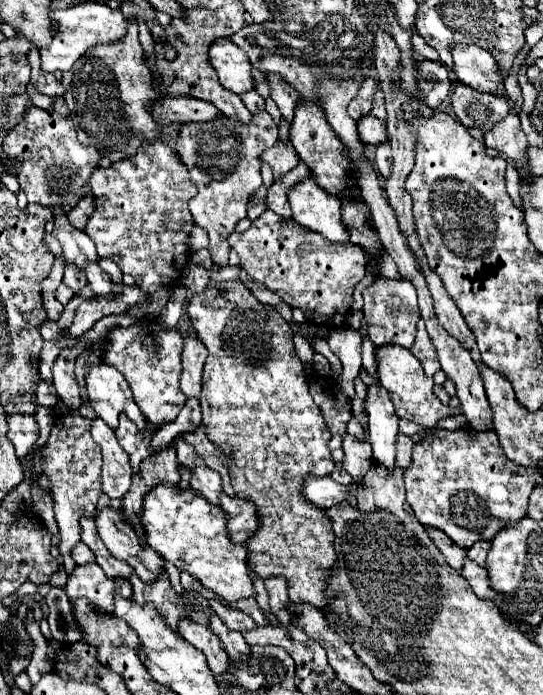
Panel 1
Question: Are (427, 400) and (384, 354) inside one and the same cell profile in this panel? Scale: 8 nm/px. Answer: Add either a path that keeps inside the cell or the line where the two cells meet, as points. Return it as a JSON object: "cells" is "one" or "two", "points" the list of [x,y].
{"cells":"one","points":[[429,396],[408,377]]}

